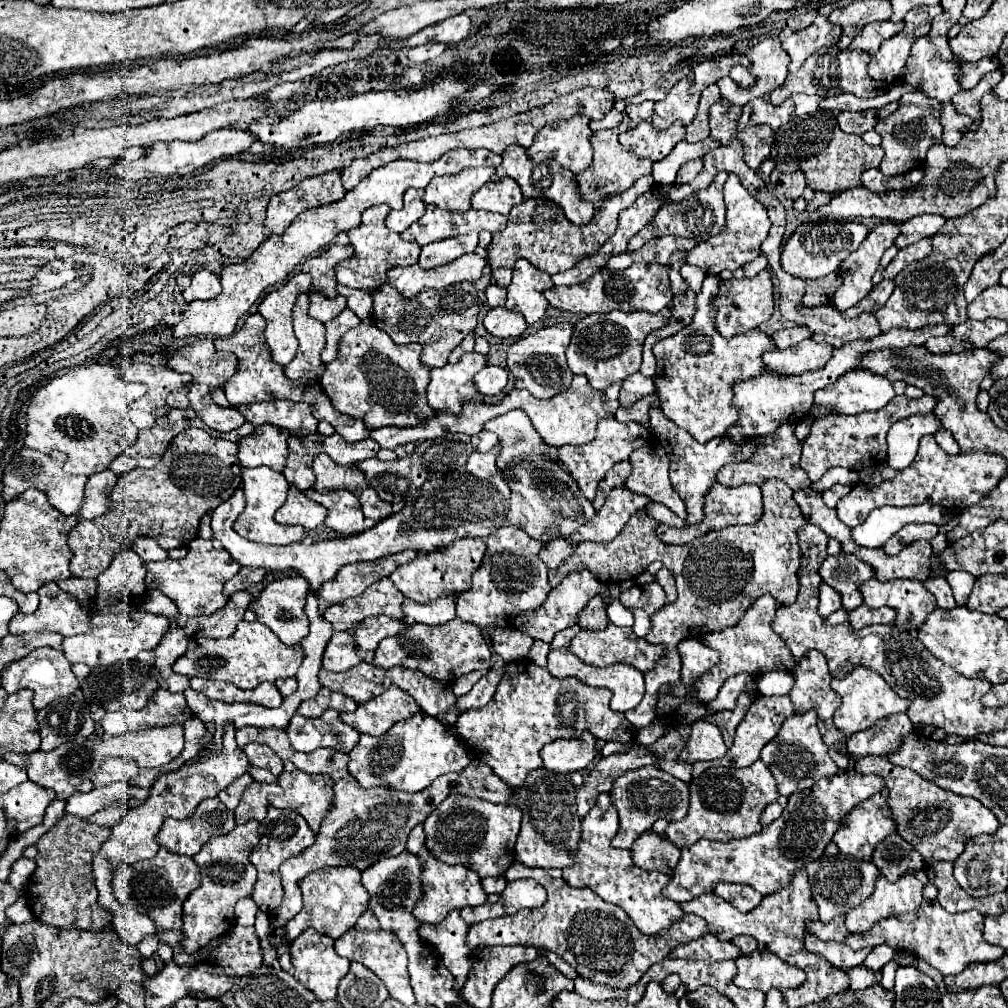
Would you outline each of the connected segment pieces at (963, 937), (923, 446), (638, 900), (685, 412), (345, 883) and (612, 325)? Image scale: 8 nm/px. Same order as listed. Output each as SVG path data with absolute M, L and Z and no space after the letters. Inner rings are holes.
M927 898L921 902L921 906L915 912L905 912L905 914L889 916L887 920L879 920L879 924L875 924L867 932L849 934L845 942L853 950L887 944L895 950L911 952L913 956L937 968L943 976L959 974L971 962L991 962L1005 954L1003 948L983 940L983 916L977 910L949 914L937 900L927 900Z
M923 436L919 442L919 452L911 466L897 472L893 480L881 482L877 486L869 484L857 484L853 490L843 496L837 504L839 520L847 526L855 528L857 524L863 524L863 520L869 516L871 510L881 508L885 504L891 506L915 506L915 504L939 504L949 510L963 512L971 504L977 504L983 494L991 492L995 484L1003 478L1003 472L1007 470L1007 460L995 454L987 452L961 452L961 454L947 454L935 444L933 436Z
M609 794L597 798L597 804L589 810L589 814L581 820L581 840L579 848L573 856L573 866L563 870L563 880L573 888L591 888L597 892L605 902L611 902L627 912L633 924L643 932L653 936L663 928L669 928L675 920L685 916L679 912L679 904L667 900L663 896L663 886L667 886L669 876L661 872L643 872L631 864L629 850L611 848L611 840L619 828L619 818L615 806L609 800Z
M705 276L703 288L695 300L695 316L691 324L653 346L659 372L655 378L655 388L661 400L661 410L671 422L687 430L701 444L723 436L723 432L735 424L739 412L731 408L731 384L735 380L749 380L751 376L767 370L763 368L761 356L763 352L775 348L773 340L759 330L741 332L733 338L723 338L717 332L717 310L713 300L719 292L719 282L719 276Z
M321 868L311 874L307 874L299 888L303 892L303 910L287 922L287 938L295 940L303 930L315 928L317 932L323 932L325 936L339 938L347 928L351 928L357 918L367 910L369 904L369 892L361 884L361 872L355 868Z
M663 308L657 314L649 312L609 312L609 314L589 314L575 324L571 342L565 350L567 364L573 374L587 376L595 390L605 390L617 380L625 380L641 366L641 348L649 332L667 326L671 310Z

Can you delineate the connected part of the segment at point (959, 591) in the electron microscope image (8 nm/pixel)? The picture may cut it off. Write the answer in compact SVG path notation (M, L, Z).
M949 572L947 582L953 588L957 606L965 606L967 598L971 594L971 588L974 586L975 578L971 578L967 572Z

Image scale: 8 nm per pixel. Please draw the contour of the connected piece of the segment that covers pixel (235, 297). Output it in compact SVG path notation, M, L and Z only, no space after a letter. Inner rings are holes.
M455 148L451 152L445 152L439 160L435 160L431 164L413 162L413 160L395 160L391 164L385 164L385 166L377 168L375 172L371 172L369 178L365 178L359 186L355 186L355 190L349 190L341 200L301 212L295 218L295 222L281 236L271 234L269 238L265 238L261 242L261 246L247 260L227 266L221 272L223 292L219 296L211 298L211 300L189 302L183 310L183 320L173 328L173 336L175 338L189 338L189 336L223 338L223 336L231 336L239 318L247 314L249 306L269 286L273 286L277 282L283 282L297 268L297 264L301 264L301 260L305 260L313 252L321 252L325 246L331 244L331 240L339 232L345 232L345 230L351 230L351 228L359 226L361 214L367 208L371 208L375 204L387 204L389 208L399 210L403 206L403 194L411 186L413 188L425 188L435 176L455 174L455 172L461 172L463 168L469 168L469 166L499 166L499 164L501 164L499 154L493 154L493 152L487 152L487 150Z

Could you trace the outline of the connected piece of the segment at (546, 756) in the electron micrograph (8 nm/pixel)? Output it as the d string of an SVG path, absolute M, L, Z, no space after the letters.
M583 732L579 738L565 738L545 744L541 750L541 758L547 770L571 774L575 770L587 768L587 764L595 758L595 738L591 732Z

